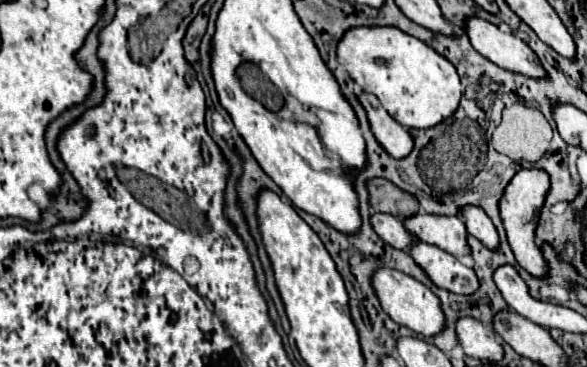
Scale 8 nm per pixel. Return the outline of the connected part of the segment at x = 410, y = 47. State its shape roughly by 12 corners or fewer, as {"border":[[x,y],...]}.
{"border":[[358,27],[346,73],[406,129],[458,109],[456,67],[398,27]]}

